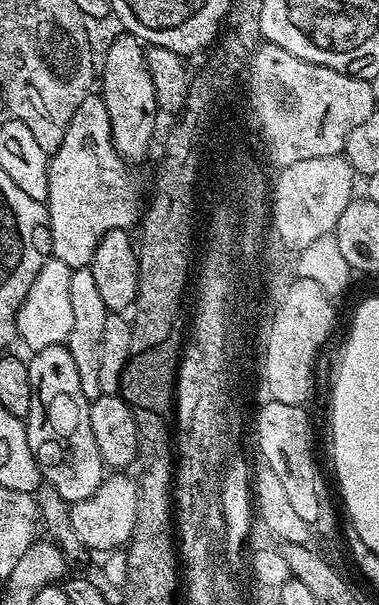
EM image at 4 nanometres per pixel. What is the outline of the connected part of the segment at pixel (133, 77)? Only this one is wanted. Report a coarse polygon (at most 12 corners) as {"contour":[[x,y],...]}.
{"contour":[[122,32],[99,65],[117,154],[149,153],[157,129],[146,46]]}

